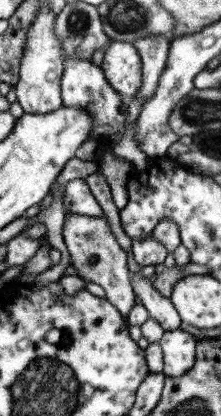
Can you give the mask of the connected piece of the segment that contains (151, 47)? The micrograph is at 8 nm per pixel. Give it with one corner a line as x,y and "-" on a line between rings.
159,36
141,38
131,44
137,50
141,62
141,85
133,99
143,104
155,93
158,79
164,72
170,42

